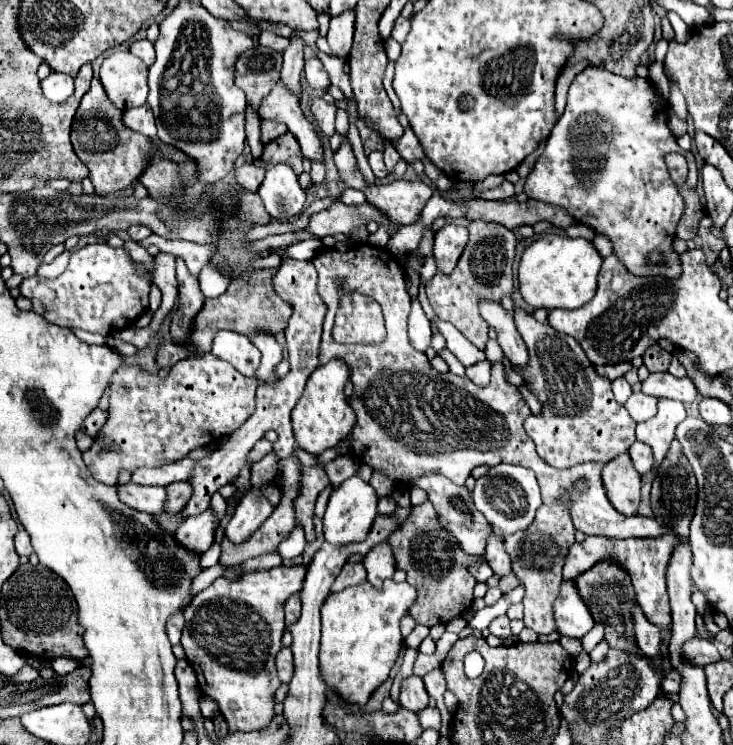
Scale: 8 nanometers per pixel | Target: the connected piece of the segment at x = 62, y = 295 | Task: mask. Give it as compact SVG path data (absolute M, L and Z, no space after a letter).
M108 243L84 245L70 255L66 271L56 279L28 277L20 285L20 293L32 301L32 309L46 321L69 329L84 329L90 333L110 335L134 325L148 309L150 279L138 277L130 255L124 249L114 249Z

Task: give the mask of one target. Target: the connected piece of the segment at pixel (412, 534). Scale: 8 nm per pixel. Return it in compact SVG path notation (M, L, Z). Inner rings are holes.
M430 501L412 507L412 513L404 521L404 525L400 525L400 529L392 533L392 537L388 537L388 543L394 547L396 567L404 569L408 573L408 583L418 589L418 599L410 609L410 615L416 623L426 627L432 627L436 623L448 623L454 617L464 615L466 609L470 609L466 605L472 605L472 591L478 583L472 577L470 567L486 563L484 555L472 557L464 553L460 545L456 545L456 539L440 525ZM426 581L432 581L434 587L426 585Z

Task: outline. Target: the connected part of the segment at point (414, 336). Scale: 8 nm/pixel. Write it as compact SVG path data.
M412 299L412 313L410 313L410 345L416 351L426 351L430 347L430 321L422 311L422 305L418 299Z

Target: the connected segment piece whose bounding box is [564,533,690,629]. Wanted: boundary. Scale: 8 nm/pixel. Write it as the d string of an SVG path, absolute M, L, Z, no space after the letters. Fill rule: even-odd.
M664 535L658 539L608 539L608 537L586 537L584 543L574 543L568 549L568 557L564 559L564 581L570 581L590 569L590 565L602 561L602 559L612 559L618 561L626 571L632 573L634 581L634 591L638 605L642 607L644 615L648 617L650 623L656 627L666 627L670 629L670 605L668 605L668 593L666 593L666 571L668 571L668 561L680 543L690 543L688 539L680 539L676 535Z

